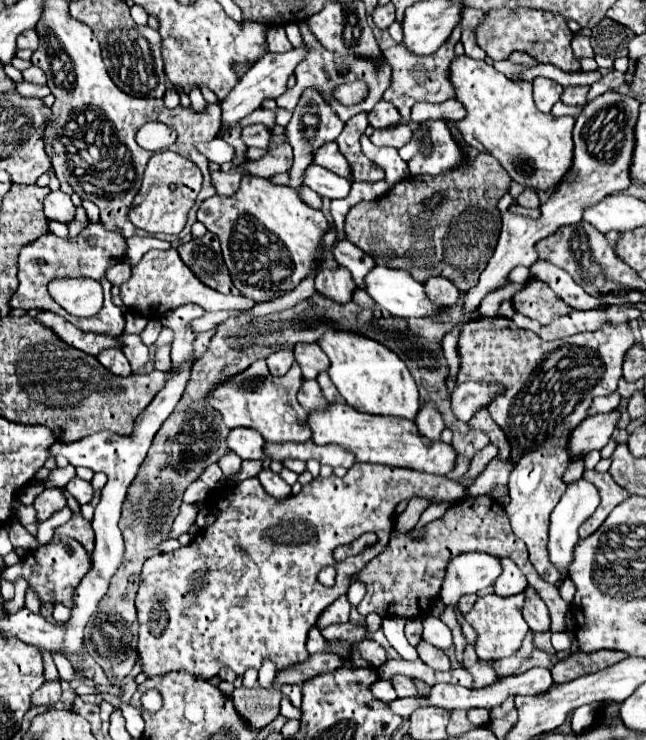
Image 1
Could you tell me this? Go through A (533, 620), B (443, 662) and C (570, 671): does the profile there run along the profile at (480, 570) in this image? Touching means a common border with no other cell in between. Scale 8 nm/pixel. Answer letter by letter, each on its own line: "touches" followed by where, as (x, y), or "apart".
A: apart
B: apart
C: apart

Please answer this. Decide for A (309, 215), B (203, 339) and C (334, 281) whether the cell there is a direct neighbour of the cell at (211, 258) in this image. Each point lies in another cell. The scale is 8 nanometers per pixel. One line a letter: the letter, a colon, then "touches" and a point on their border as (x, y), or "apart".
A: touches (224, 260)
B: apart
C: apart

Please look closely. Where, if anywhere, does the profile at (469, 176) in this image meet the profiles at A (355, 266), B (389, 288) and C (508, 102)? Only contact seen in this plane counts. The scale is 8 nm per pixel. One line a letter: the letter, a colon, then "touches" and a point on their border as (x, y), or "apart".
A: touches (361, 250)
B: touches (401, 269)
C: touches (494, 159)

